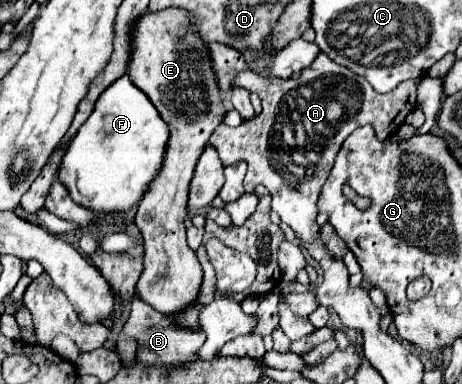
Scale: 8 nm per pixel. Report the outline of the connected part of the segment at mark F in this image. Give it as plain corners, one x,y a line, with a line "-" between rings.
123,75
121,79
117,79
117,83
111,83
111,87
101,93
93,113
79,127
77,135
69,143
67,153
61,161
59,181
67,187
73,201
91,211
127,213
141,201
149,183
157,177
157,171
161,169
161,163
165,159
165,147
169,139
167,135
169,129
165,121
159,117
159,111
153,107
149,97
143,91
139,91
139,87
133,87
133,81
127,75

